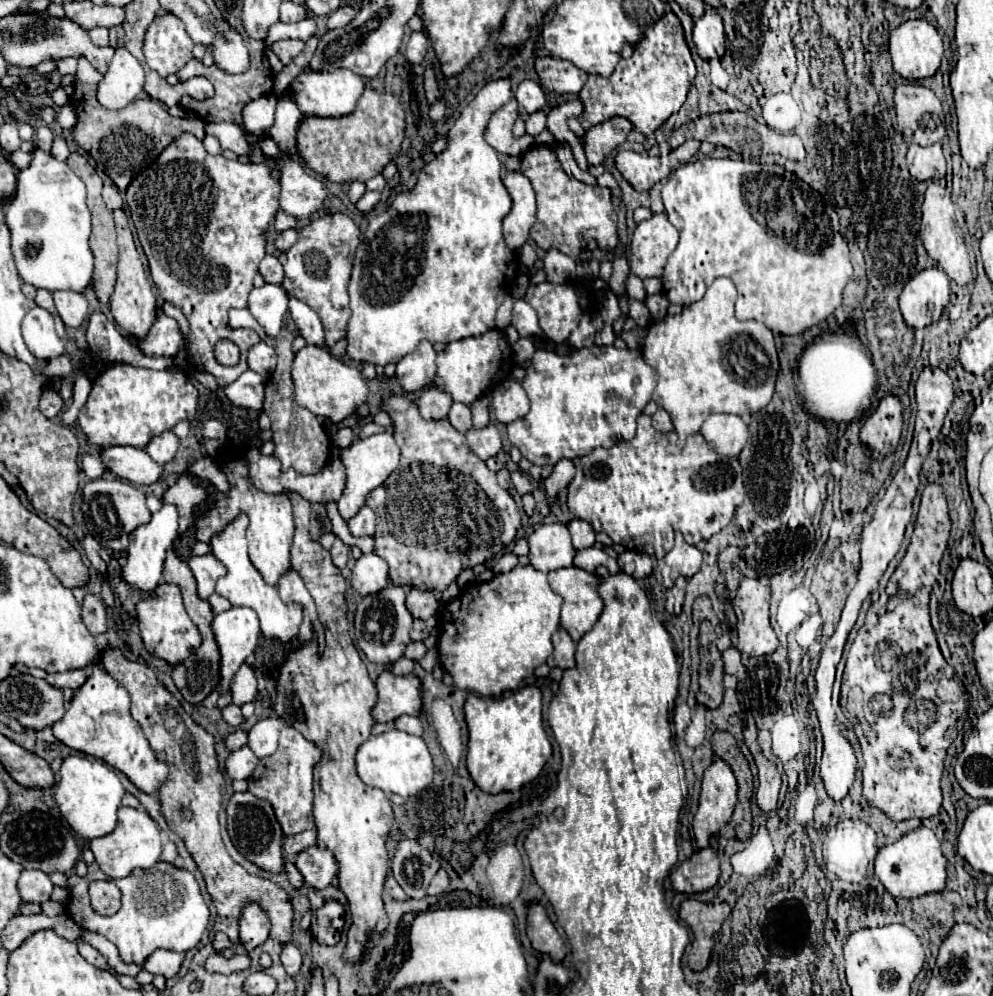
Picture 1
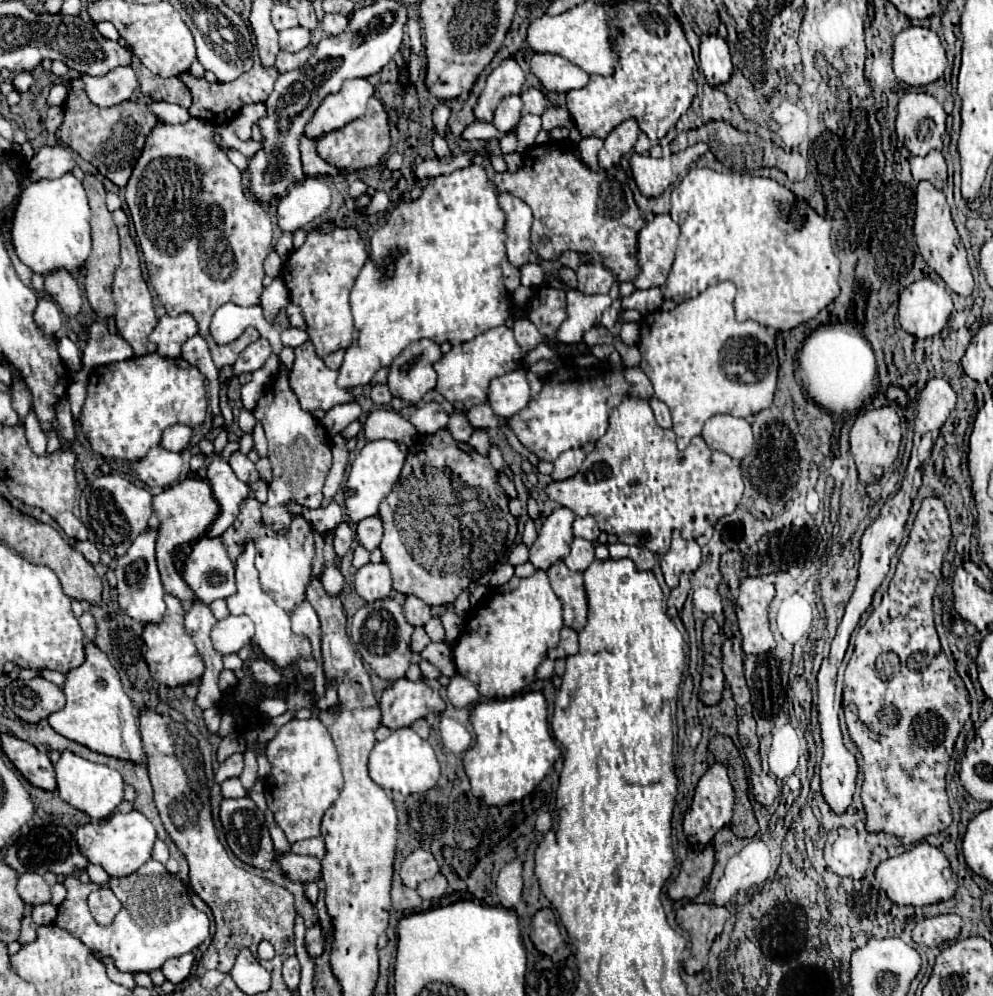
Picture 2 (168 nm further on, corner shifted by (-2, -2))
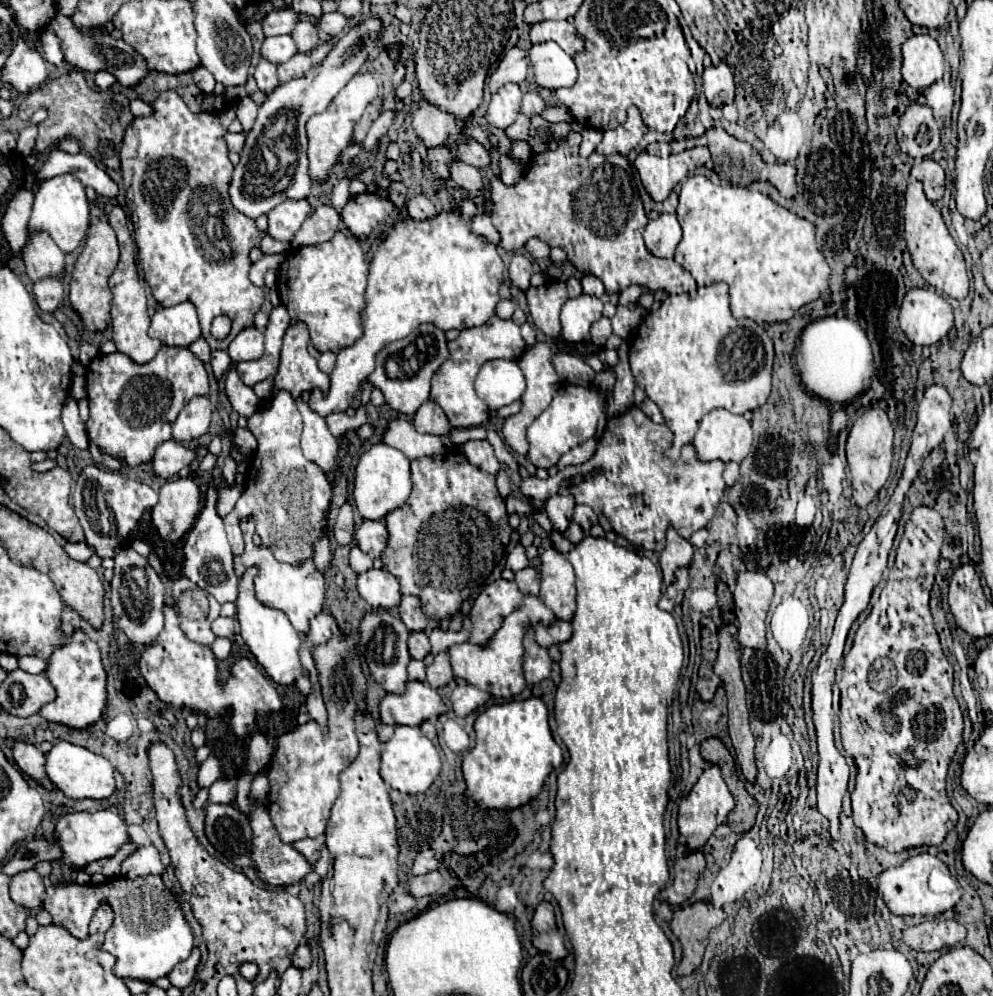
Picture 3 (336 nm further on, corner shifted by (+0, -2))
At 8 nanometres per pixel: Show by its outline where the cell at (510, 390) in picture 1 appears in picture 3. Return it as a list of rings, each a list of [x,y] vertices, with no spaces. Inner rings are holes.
[[[488,360],[488,364],[484,364],[478,372],[474,388],[490,410],[498,410],[520,400],[526,382],[514,360]]]

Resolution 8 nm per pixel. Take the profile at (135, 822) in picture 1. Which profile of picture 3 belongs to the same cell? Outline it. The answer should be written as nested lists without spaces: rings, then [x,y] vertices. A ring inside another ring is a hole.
[[[98,810],[94,814],[90,812],[74,812],[64,814],[58,818],[54,826],[54,836],[60,844],[60,850],[64,852],[64,864],[70,868],[84,868],[90,862],[96,862],[100,858],[110,858],[116,854],[120,844],[128,840],[128,828],[124,818],[120,818],[112,810]]]

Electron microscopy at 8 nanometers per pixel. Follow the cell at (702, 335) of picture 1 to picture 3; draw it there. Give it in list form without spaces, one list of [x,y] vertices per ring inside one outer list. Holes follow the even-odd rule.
[[[716,282],[716,284],[710,284],[710,286],[702,286],[702,288],[696,288],[696,292],[686,292],[686,294],[676,294],[676,296],[668,296],[662,306],[656,310],[656,312],[648,312],[648,316],[642,320],[642,324],[638,326],[638,330],[634,332],[632,340],[630,340],[630,370],[636,378],[636,384],[640,388],[644,388],[646,396],[656,402],[656,406],[660,408],[664,420],[666,420],[666,426],[672,430],[674,434],[674,440],[672,440],[672,448],[668,448],[668,458],[678,458],[680,456],[680,448],[690,444],[698,426],[700,426],[700,420],[704,414],[708,414],[710,410],[714,408],[726,408],[730,410],[732,414],[744,414],[748,410],[754,410],[762,404],[766,404],[768,396],[770,396],[770,380],[772,380],[772,362],[774,362],[774,346],[772,346],[772,340],[770,336],[766,334],[766,330],[756,324],[754,320],[736,320],[730,312],[730,306],[728,306],[728,284],[724,282]]]

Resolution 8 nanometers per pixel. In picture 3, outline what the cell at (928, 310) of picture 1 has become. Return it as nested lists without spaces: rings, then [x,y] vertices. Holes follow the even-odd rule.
[[[912,288],[902,302],[900,328],[912,344],[932,346],[954,326],[952,306],[934,288]]]

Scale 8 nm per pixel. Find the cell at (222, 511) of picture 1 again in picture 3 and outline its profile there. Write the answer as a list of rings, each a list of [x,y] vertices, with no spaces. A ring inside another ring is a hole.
[[[244,518],[240,522],[240,528],[244,532],[244,540],[246,540],[246,550],[242,556],[234,558],[234,568],[236,568],[236,576],[240,578],[246,568],[256,566],[258,568],[258,576],[254,580],[256,584],[256,598],[268,606],[268,608],[276,608],[280,612],[284,612],[292,626],[296,628],[296,632],[300,636],[306,636],[310,630],[310,620],[322,612],[324,608],[324,576],[314,568],[312,560],[306,560],[300,566],[290,566],[290,564],[282,564],[276,562],[272,552],[266,550],[260,542],[258,536],[254,532],[254,520],[252,518]]]

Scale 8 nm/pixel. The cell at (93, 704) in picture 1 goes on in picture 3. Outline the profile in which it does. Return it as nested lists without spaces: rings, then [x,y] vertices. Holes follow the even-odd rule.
[[[80,628],[74,630],[70,638],[60,648],[54,648],[52,656],[46,660],[48,668],[44,676],[56,690],[56,700],[40,708],[40,716],[70,728],[86,728],[88,724],[100,720],[106,704],[106,672],[100,662],[100,650]]]

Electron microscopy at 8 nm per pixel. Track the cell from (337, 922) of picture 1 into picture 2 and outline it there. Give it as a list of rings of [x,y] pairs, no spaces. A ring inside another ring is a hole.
[[[318,922],[306,930],[306,948],[312,958],[320,956],[324,952],[324,932]]]

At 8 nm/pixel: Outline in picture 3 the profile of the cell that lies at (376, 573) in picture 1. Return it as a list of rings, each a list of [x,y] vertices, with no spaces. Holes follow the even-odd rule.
[[[384,568],[368,570],[358,576],[358,592],[372,608],[390,610],[400,604],[402,592],[398,580]]]

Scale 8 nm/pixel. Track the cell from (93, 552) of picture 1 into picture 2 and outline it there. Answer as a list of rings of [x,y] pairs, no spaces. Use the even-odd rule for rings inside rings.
[[[88,540],[86,542],[76,542],[74,548],[80,550],[88,562],[92,562],[92,564],[98,564],[100,562],[100,552],[96,550],[96,546],[92,542],[88,542]]]

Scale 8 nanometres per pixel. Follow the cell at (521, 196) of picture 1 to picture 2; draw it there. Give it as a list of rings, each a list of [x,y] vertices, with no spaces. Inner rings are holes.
[[[500,192],[498,204],[506,212],[508,260],[512,266],[520,268],[528,262],[528,254],[530,254],[530,228],[532,228],[530,206],[522,198],[518,198],[510,192]]]

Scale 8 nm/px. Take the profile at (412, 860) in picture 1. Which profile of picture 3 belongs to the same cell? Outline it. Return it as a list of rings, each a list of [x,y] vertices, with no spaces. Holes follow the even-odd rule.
[[[424,850],[416,856],[414,860],[414,868],[412,868],[412,874],[418,876],[418,874],[426,874],[430,870],[436,870],[438,868],[438,860],[436,860],[436,854],[434,850]]]

